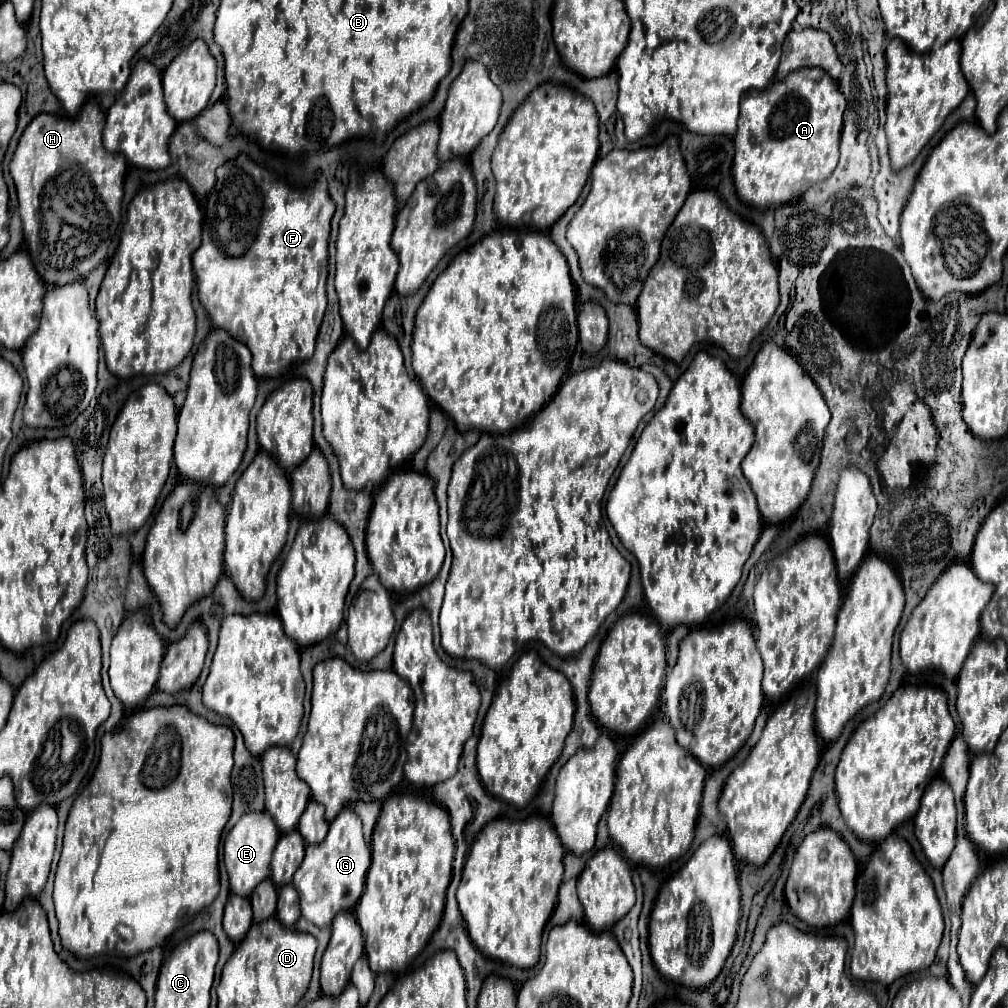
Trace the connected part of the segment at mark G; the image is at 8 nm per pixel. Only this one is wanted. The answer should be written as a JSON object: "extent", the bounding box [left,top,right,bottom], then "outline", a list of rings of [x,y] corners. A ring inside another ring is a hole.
{"extent":[293,807,371,927],"outline":[[[345,807],[345,811],[341,811],[341,815],[329,825],[325,841],[319,845],[307,845],[305,859],[295,871],[293,885],[299,891],[303,917],[317,927],[327,927],[339,911],[353,909],[363,893],[369,865],[371,847],[365,843],[361,819],[351,807]]]}

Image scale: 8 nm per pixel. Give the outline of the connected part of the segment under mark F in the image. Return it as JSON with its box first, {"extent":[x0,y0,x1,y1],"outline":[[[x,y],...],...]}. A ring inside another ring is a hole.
{"extent":[193,155,335,377],"outline":[[[241,155],[241,157],[233,159],[233,161],[227,161],[223,167],[217,169],[217,185],[211,191],[211,201],[205,203],[203,243],[193,253],[193,269],[195,269],[195,277],[197,277],[197,293],[199,293],[201,305],[205,307],[205,311],[211,317],[213,327],[229,331],[235,339],[241,339],[241,343],[245,343],[249,347],[249,351],[253,355],[253,371],[255,371],[257,377],[277,377],[289,365],[293,365],[297,361],[307,361],[309,357],[313,357],[317,331],[321,327],[321,319],[323,319],[323,313],[325,313],[325,307],[327,307],[327,293],[325,293],[325,281],[327,281],[327,273],[329,273],[327,245],[329,245],[329,231],[331,231],[333,211],[335,211],[335,203],[327,193],[327,183],[325,183],[323,177],[319,177],[315,187],[311,187],[311,189],[291,189],[285,181],[277,179],[265,167],[253,163],[247,155]]]}

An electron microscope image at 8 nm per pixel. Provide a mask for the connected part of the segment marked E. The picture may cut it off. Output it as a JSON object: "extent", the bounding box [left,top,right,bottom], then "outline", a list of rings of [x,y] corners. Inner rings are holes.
{"extent":[223,813,281,897],"outline":[[[245,813],[239,819],[239,823],[229,831],[229,835],[225,837],[223,859],[225,859],[227,873],[229,873],[231,891],[235,895],[249,897],[255,891],[255,887],[269,877],[271,855],[273,855],[279,835],[281,833],[279,833],[277,825],[273,823],[273,819],[269,819],[267,813]]]}

